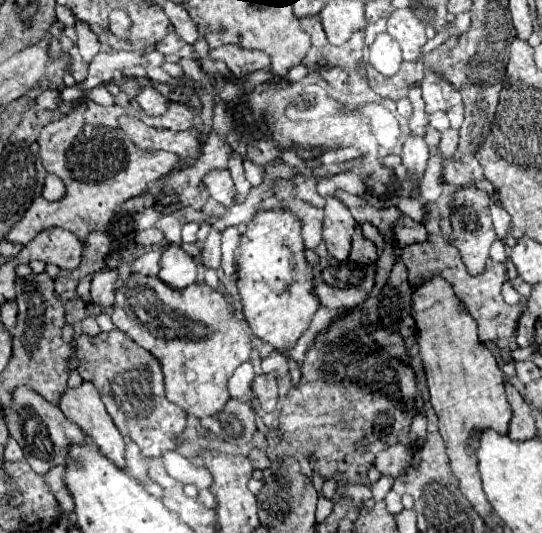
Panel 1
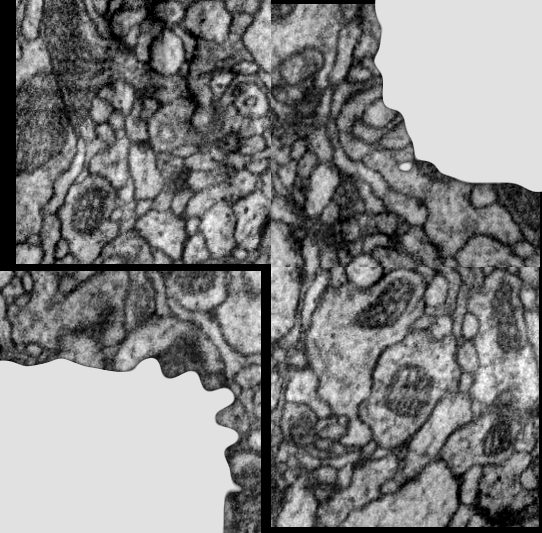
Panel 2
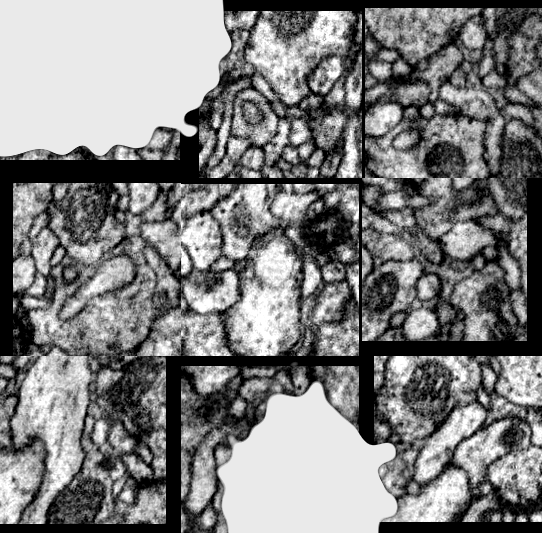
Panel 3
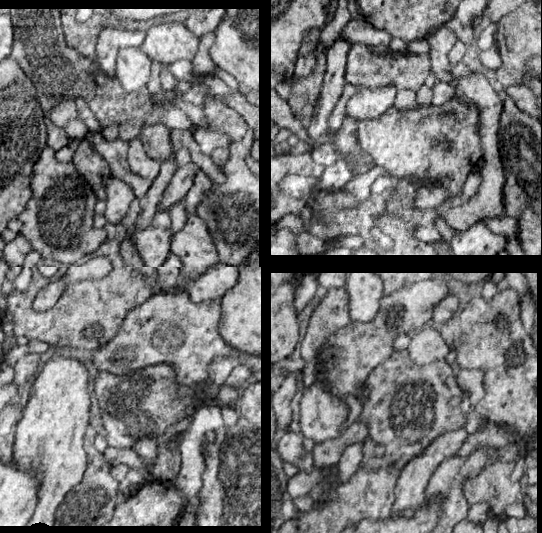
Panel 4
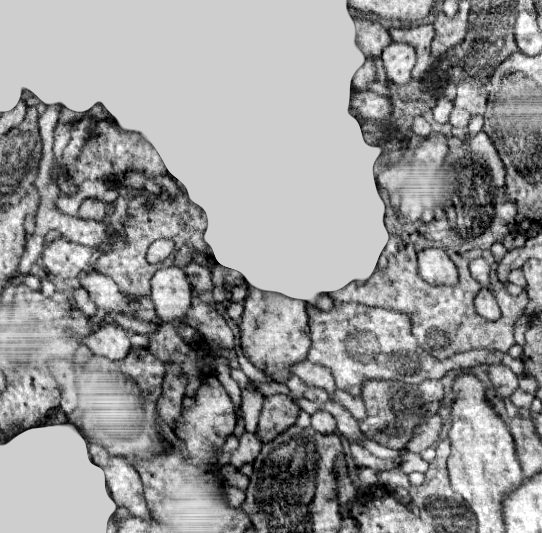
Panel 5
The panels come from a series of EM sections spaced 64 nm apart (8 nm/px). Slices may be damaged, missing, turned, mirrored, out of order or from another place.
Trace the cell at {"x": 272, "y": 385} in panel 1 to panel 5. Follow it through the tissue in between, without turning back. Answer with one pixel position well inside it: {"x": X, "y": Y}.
{"x": 278, "y": 412}

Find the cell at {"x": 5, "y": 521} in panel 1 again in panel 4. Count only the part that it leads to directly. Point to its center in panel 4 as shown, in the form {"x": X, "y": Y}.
{"x": 494, "y": 485}

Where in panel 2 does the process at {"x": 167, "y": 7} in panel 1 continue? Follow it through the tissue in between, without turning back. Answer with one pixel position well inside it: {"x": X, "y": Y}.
{"x": 349, "y": 37}

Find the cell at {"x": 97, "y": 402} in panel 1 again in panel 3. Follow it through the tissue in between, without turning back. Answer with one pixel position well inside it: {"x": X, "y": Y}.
{"x": 435, "y": 455}

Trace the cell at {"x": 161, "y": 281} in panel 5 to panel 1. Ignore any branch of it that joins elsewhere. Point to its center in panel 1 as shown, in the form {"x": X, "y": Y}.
{"x": 176, "y": 270}

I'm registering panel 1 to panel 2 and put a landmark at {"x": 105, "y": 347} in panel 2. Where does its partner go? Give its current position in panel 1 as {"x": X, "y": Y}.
{"x": 426, "y": 343}

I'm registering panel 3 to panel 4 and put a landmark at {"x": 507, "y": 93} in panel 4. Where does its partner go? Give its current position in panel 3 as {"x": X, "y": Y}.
{"x": 511, "y": 113}

